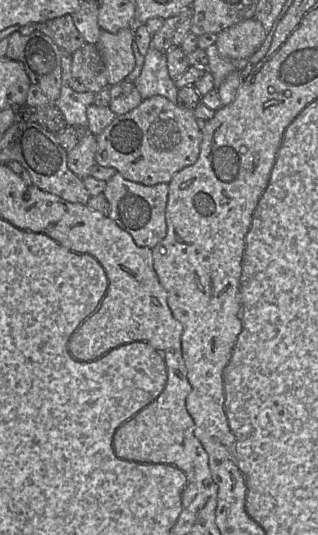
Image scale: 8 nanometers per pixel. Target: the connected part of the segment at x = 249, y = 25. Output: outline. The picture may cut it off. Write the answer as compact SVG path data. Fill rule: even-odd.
M250 18L217 34L215 45L226 59L248 60L261 47L266 36L263 25Z

